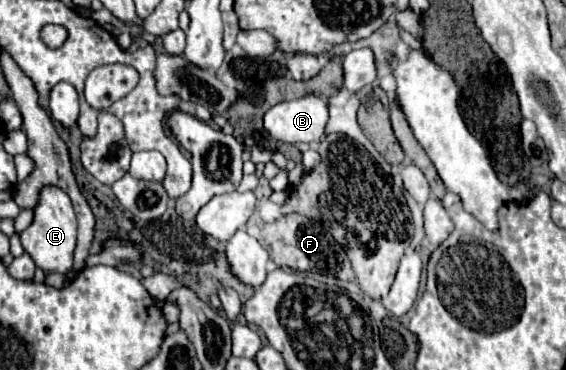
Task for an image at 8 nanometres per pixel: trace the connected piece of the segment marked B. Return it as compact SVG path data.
M306 95L294 101L282 101L264 115L264 129L270 137L298 145L316 143L324 135L328 121L328 101L316 95Z

